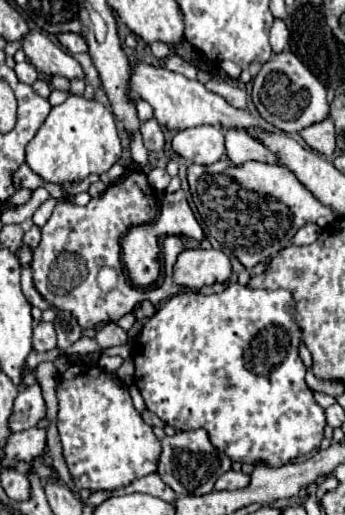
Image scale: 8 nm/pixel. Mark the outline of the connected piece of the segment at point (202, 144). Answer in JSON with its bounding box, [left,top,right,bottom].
[173,126,225,164]

